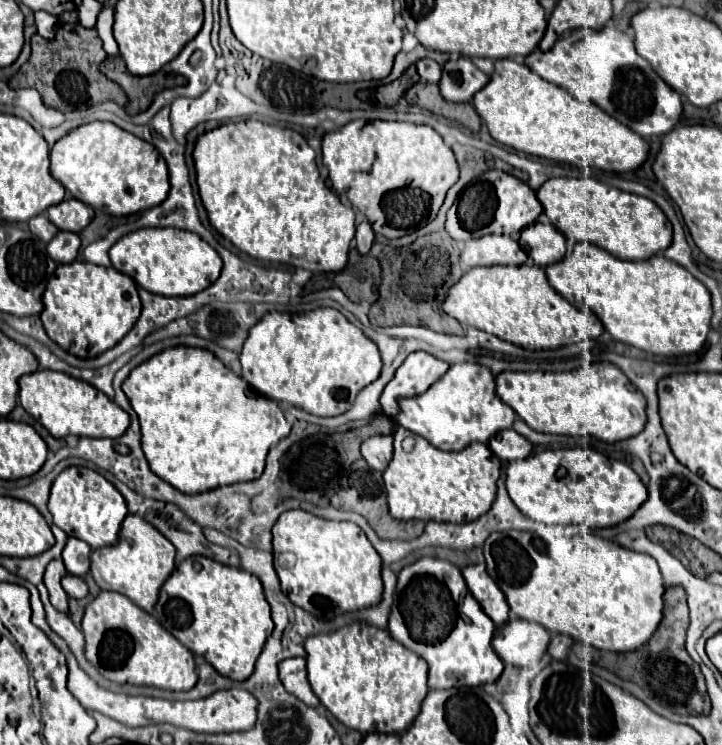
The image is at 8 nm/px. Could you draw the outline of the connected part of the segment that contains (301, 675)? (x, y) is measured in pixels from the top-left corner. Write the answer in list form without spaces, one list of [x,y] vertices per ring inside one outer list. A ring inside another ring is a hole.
[[[287,658],[279,664],[279,678],[285,686],[285,690],[297,698],[301,698],[305,704],[317,708],[321,702],[311,690],[311,684],[307,680],[305,670],[305,658]]]

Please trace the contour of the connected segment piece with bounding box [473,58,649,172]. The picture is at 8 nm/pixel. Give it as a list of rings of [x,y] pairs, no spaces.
[[[509,58],[495,62],[495,72],[489,76],[489,84],[481,88],[477,96],[473,96],[473,106],[477,114],[481,116],[481,120],[485,122],[485,126],[489,128],[489,134],[497,142],[509,148],[515,148],[517,152],[533,154],[533,156],[555,160],[559,163],[573,164],[579,168],[597,166],[607,172],[637,170],[647,158],[649,144],[641,136],[637,136],[633,130],[629,130],[627,126],[611,118],[609,114],[605,114],[601,108],[597,108],[597,104],[591,98],[587,98],[581,86],[577,86],[577,96],[571,96],[567,90],[537,76],[527,64],[519,64]]]

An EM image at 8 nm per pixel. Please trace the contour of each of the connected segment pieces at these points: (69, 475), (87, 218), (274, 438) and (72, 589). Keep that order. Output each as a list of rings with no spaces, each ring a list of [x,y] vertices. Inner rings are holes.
[[[71,466],[71,468],[65,468],[51,486],[49,512],[53,516],[53,522],[67,536],[81,538],[95,550],[95,548],[111,546],[117,542],[119,526],[123,518],[127,516],[127,504],[123,496],[117,492],[117,488],[111,486],[99,472],[91,468]]]
[[[67,198],[55,206],[49,206],[47,216],[59,230],[81,232],[93,220],[93,208],[81,200]]]
[[[189,346],[169,348],[139,364],[123,382],[141,424],[141,444],[151,470],[185,494],[205,492],[217,486],[255,480],[265,468],[265,456],[273,444],[291,432],[279,402],[255,392],[255,388],[227,368],[213,352]]]
[[[67,574],[63,580],[61,580],[61,584],[63,584],[63,588],[65,588],[65,592],[71,596],[71,598],[85,598],[87,596],[87,584],[85,584],[85,580],[83,578],[79,578],[79,576],[71,576],[71,574]]]

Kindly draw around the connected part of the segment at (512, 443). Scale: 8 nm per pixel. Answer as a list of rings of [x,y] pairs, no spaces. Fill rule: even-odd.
[[[501,430],[489,440],[489,448],[503,460],[503,462],[513,462],[513,460],[523,460],[531,454],[531,442],[517,434],[515,430]]]

